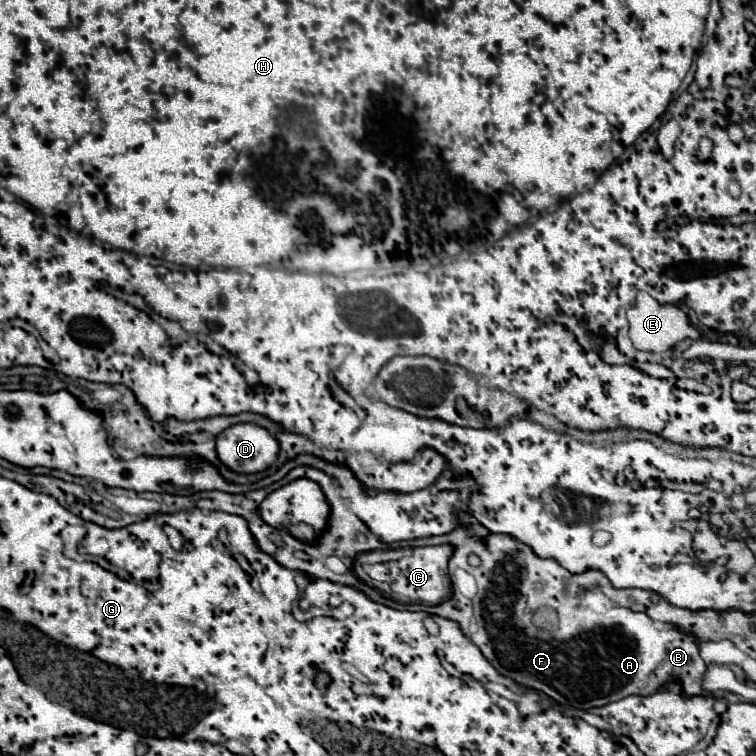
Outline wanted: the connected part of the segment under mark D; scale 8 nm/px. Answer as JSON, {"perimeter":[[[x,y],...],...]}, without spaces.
{"perimeter":[[[241,423],[225,429],[215,439],[219,461],[235,473],[259,473],[273,465],[279,447],[269,431],[263,427]]]}

